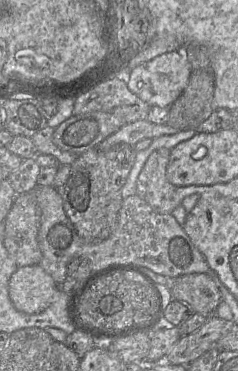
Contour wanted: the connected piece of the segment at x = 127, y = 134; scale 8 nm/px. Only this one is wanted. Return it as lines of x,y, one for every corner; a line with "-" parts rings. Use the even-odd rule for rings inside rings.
139,120
132,123
126,123
119,130
108,136
95,148
101,152
106,152
119,144
128,144
134,146
143,139
155,139
163,135
173,135
181,130
166,124
154,124
148,120

